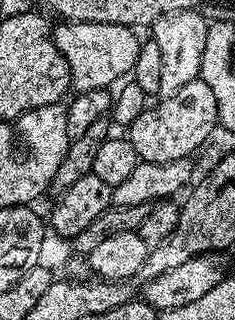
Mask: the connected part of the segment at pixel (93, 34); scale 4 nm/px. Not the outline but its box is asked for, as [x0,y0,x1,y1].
[52,21,141,93]

